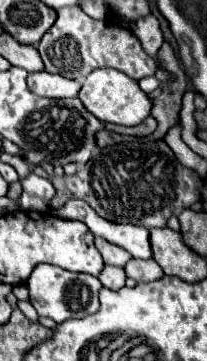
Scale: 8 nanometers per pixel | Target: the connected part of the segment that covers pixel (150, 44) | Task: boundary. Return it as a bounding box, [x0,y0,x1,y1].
[128,16,164,58]

